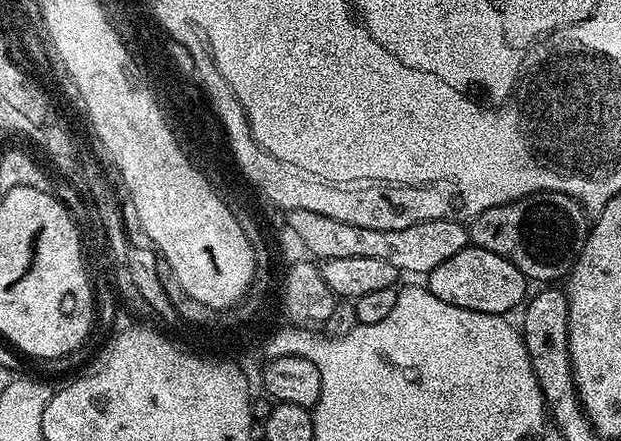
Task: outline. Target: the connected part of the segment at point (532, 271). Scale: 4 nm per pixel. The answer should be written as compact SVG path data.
M536 192L533 196L526 196L524 200L512 200L510 204L500 204L499 206L491 206L491 210L483 210L483 214L472 217L468 221L469 242L474 248L482 248L483 250L491 250L491 254L499 254L499 258L507 258L507 262L511 262L521 273L530 281L545 280L541 282L557 282L557 279L568 277L570 270L575 266L577 256L581 252L581 247L585 244L585 240L589 237L589 229L591 227L590 213L585 211L585 206L580 204L575 198L571 198L567 194L559 194L558 192Z

